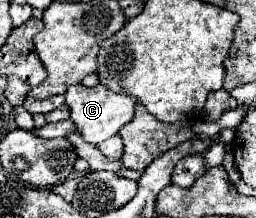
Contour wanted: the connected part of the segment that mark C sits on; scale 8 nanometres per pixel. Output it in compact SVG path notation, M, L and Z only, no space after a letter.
M84 84L70 86L66 92L66 104L70 108L70 120L78 128L78 134L90 144L100 144L118 134L118 130L132 120L136 108L136 100L132 96L116 94L102 84L96 84L94 88L86 88Z

